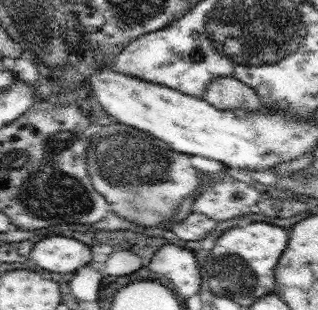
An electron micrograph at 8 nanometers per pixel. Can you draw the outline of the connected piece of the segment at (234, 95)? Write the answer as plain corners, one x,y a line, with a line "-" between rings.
219,76
208,83
203,99
219,109
235,109
254,112
260,107
257,92
241,80
231,76

